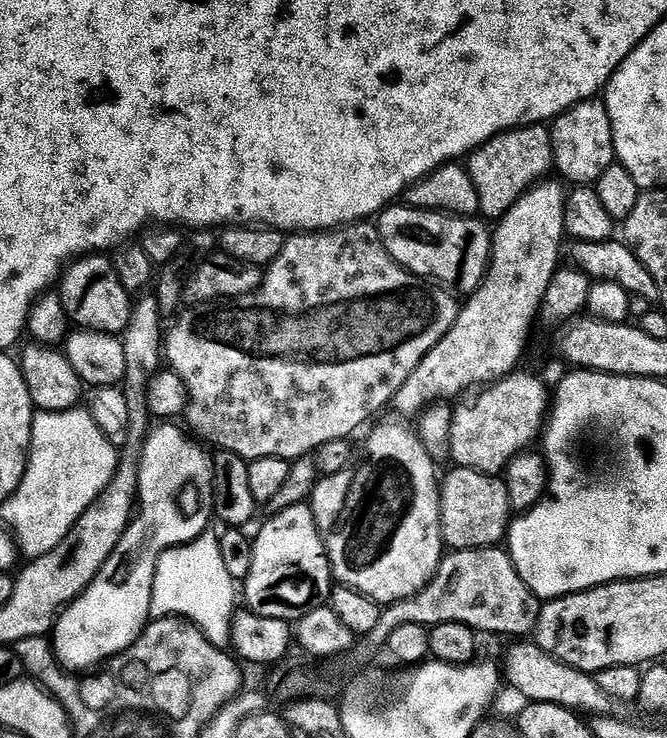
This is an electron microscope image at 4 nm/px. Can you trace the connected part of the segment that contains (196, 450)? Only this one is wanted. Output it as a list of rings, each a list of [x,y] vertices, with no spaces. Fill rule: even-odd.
[[[164,422],[159,425],[161,428],[153,427],[151,431],[149,431],[148,439],[144,442],[140,460],[138,515],[133,519],[132,523],[128,525],[128,529],[122,534],[122,538],[114,550],[114,554],[110,554],[110,558],[104,563],[100,573],[92,579],[88,589],[76,600],[73,600],[72,603],[60,613],[56,621],[54,629],[54,637],[56,636],[56,640],[54,639],[54,651],[57,660],[60,661],[65,669],[76,670],[72,668],[88,668],[84,670],[92,670],[111,660],[113,656],[119,656],[120,653],[125,652],[125,650],[144,633],[144,629],[147,628],[150,623],[150,617],[152,616],[152,587],[154,586],[154,578],[156,577],[156,564],[159,562],[162,553],[168,551],[169,548],[178,548],[181,544],[189,544],[190,541],[196,540],[204,535],[205,532],[209,531],[210,524],[208,524],[208,519],[211,521],[214,516],[214,505],[212,502],[212,461],[209,453],[204,453],[203,450],[199,448],[201,445],[197,443],[191,435],[189,435],[190,437],[184,436],[185,429],[183,427],[181,427],[182,429],[175,428],[174,424],[175,423],[172,422]]]

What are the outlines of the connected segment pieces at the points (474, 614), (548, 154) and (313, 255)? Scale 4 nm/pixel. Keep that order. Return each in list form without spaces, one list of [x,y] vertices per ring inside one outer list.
[[[503,547],[466,548],[452,550],[440,561],[436,577],[410,600],[389,604],[378,618],[388,628],[407,624],[445,624],[458,622],[470,626],[477,633],[497,632],[508,638],[528,638],[535,633],[542,604],[522,582],[512,557]]]
[[[529,124],[523,128],[514,128],[510,132],[503,132],[502,135],[486,141],[481,148],[467,157],[466,167],[470,178],[474,182],[474,190],[478,190],[478,202],[480,203],[479,215],[493,216],[499,218],[505,216],[517,202],[527,194],[531,188],[545,179],[544,176],[554,168],[552,158],[552,134],[544,124]]]
[[[372,222],[345,224],[344,227],[326,232],[292,234],[285,239],[282,254],[264,272],[264,282],[260,291],[245,296],[231,306],[220,306],[217,312],[188,312],[179,317],[180,322],[172,333],[166,336],[166,360],[171,371],[176,372],[185,384],[189,394],[186,411],[187,427],[196,428],[195,435],[201,441],[209,440],[217,444],[217,449],[238,454],[249,462],[258,458],[277,456],[289,462],[308,458],[331,440],[348,440],[351,432],[356,432],[375,412],[391,405],[398,390],[410,378],[412,371],[422,362],[422,358],[449,330],[460,316],[461,305],[451,296],[449,289],[439,282],[423,276],[416,276],[392,259],[380,237],[380,229]]]

